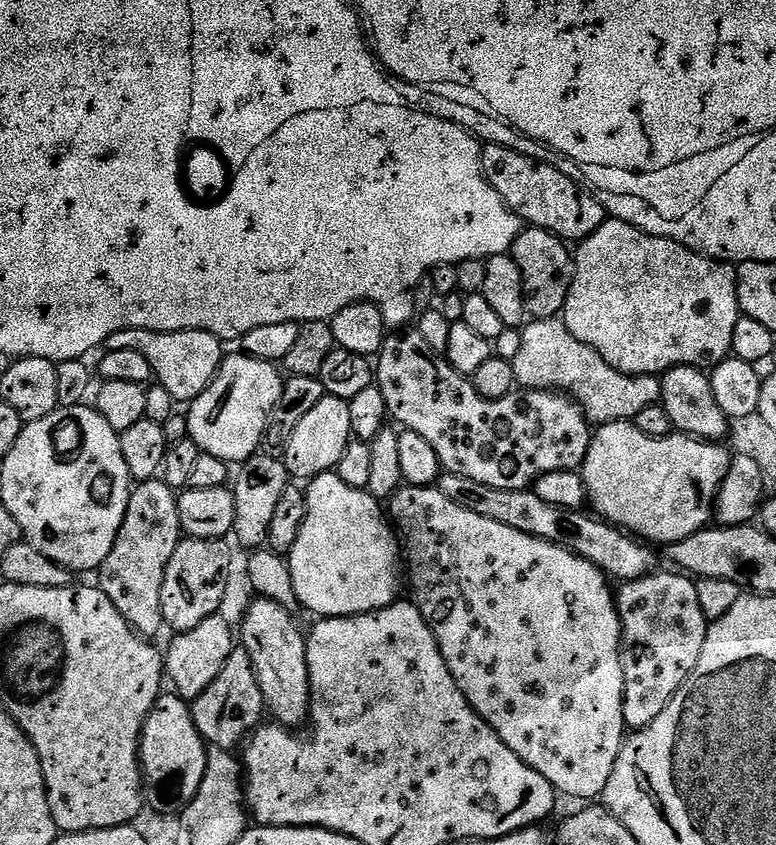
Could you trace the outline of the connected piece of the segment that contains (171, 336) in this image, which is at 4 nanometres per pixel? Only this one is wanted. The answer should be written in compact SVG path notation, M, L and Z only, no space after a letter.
M124 329L113 331L107 337L107 351L134 350L142 354L150 364L155 383L160 384L172 396L173 401L191 402L199 398L202 390L218 374L226 355L225 345L214 334L202 330L181 332L155 332L154 330Z

